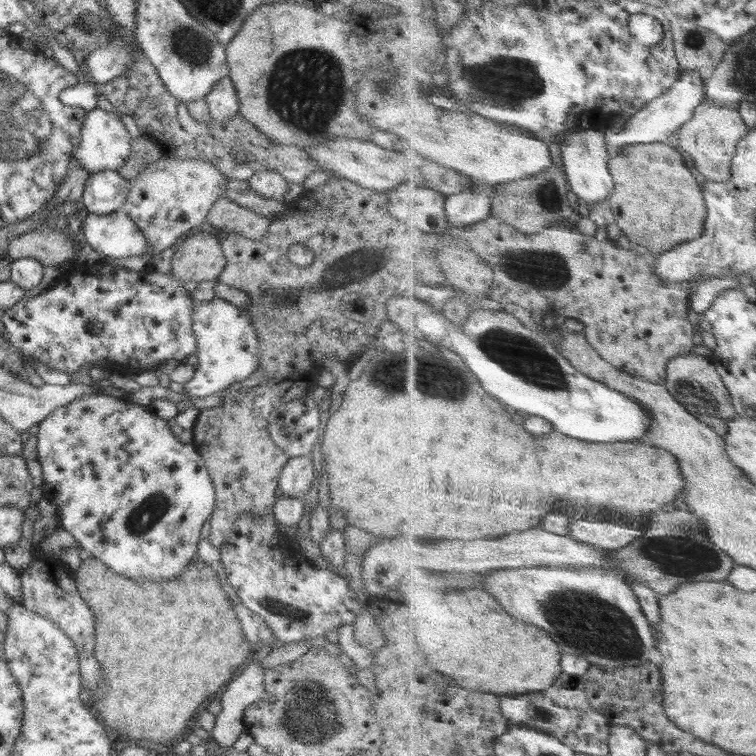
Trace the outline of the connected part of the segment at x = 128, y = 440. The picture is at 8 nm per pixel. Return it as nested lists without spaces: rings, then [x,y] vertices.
[[[101,391],[94,393],[84,393],[78,399],[56,408],[38,425],[37,436],[37,460],[41,464],[43,472],[42,490],[47,497],[56,504],[56,518],[60,526],[74,537],[76,545],[81,546],[83,553],[100,560],[108,566],[115,574],[133,580],[173,580],[176,579],[191,563],[193,559],[199,557],[198,543],[200,542],[200,530],[202,524],[210,519],[214,506],[216,506],[216,489],[212,484],[212,477],[206,469],[206,463],[202,455],[190,443],[182,443],[170,427],[166,420],[161,419],[150,406],[142,407],[133,403],[128,397],[118,398],[109,396]]]

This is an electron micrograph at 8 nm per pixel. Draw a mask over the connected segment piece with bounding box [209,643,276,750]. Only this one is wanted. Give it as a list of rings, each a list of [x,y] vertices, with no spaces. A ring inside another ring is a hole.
[[[268,643],[257,645],[251,654],[252,661],[244,668],[244,670],[241,670],[242,673],[240,672],[235,679],[230,681],[219,694],[222,710],[216,717],[215,726],[209,733],[210,736],[224,748],[224,750],[233,748],[232,746],[234,746],[234,742],[238,740],[238,736],[245,731],[242,720],[244,710],[246,710],[250,704],[254,704],[257,700],[262,700],[262,696],[266,694],[266,692],[264,692],[265,670],[264,667],[262,667],[262,660],[268,656],[269,652],[272,652],[275,645],[276,644]]]

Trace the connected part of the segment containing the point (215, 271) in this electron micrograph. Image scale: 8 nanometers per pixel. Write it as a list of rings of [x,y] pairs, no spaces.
[[[205,231],[189,233],[171,259],[172,274],[184,282],[215,280],[224,266],[226,257],[218,238]]]

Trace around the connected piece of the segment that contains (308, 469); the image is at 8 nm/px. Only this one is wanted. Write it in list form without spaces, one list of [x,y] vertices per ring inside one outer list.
[[[311,456],[291,457],[282,468],[279,478],[280,490],[285,496],[298,498],[304,502],[310,492],[314,473]]]

